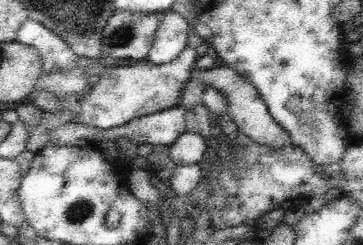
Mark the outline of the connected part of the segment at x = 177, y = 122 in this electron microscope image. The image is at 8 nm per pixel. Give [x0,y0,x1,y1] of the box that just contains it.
[103,105,186,146]

